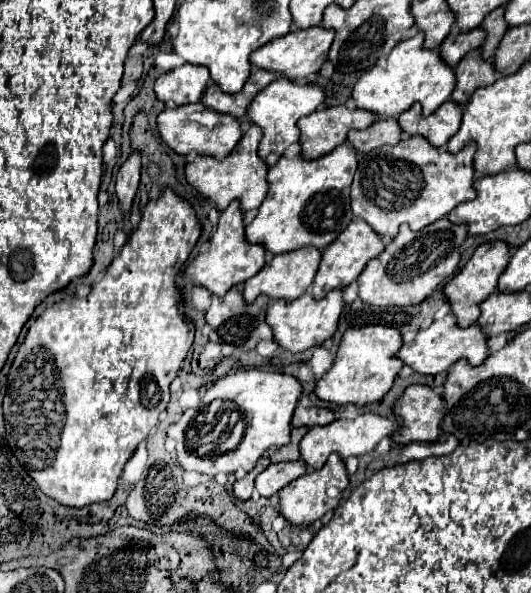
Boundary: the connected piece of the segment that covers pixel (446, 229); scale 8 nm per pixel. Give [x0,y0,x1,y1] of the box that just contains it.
[358,219,466,307]

